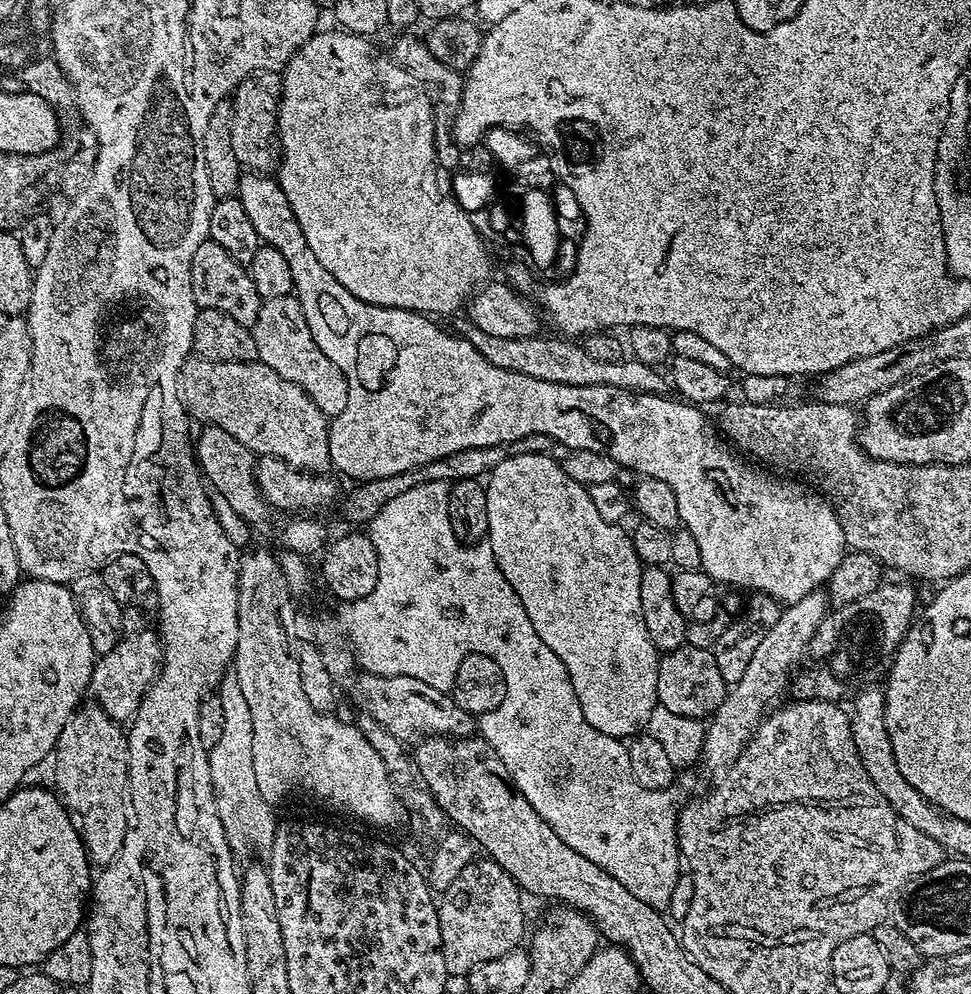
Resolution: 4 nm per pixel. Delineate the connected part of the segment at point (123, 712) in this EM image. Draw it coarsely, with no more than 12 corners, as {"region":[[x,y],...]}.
{"region":[[155,631],[117,641],[92,665],[88,692],[131,721],[162,663]]}

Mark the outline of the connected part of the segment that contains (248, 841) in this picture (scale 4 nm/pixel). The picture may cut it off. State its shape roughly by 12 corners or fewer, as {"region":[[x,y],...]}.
{"region":[[234,674],[208,749],[218,818],[237,856],[267,853],[278,817],[254,778],[254,722]]}

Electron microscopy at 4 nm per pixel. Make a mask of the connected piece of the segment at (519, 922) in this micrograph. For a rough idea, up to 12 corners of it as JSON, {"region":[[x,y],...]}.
{"region":[[476,858],[439,897],[446,966],[521,947],[514,878]]}

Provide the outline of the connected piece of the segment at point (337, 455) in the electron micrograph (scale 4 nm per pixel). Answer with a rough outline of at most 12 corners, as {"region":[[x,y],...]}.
{"region":[[241,179],[342,370],[352,482],[548,435],[674,490],[700,568],[781,605],[846,553],[819,492],[695,404],[562,386],[359,300]]}

